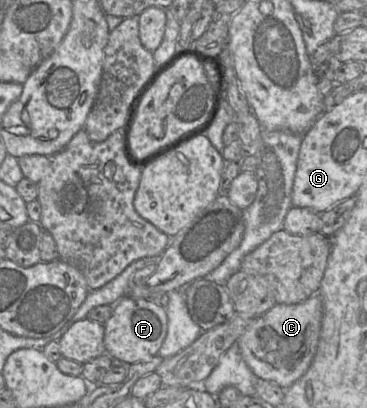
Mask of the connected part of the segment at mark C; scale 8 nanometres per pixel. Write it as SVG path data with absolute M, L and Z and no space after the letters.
M319 294L296 304L276 303L251 321L236 344L243 360L258 379L270 381L285 390L309 369L319 344L322 317L323 302Z

